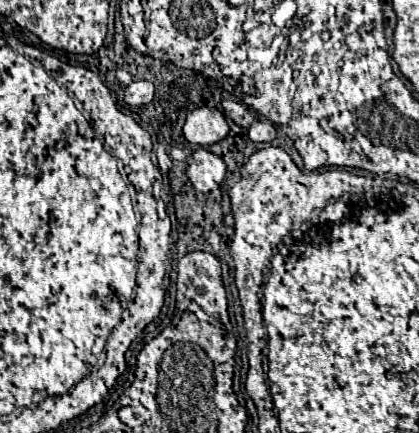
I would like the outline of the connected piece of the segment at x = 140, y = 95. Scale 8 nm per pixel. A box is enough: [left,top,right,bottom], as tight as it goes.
[124,81,154,107]

